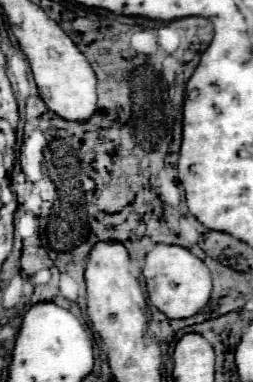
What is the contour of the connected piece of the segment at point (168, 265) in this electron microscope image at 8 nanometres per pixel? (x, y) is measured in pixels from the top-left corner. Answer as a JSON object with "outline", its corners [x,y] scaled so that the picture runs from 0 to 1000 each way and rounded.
{"outline":[[[625,636],[585,668],[569,694],[577,757],[593,788],[672,835],[727,835],[775,825],[830,783],[838,767],[838,725],[798,678],[759,668],[743,652],[711,641],[648,641]]]}

